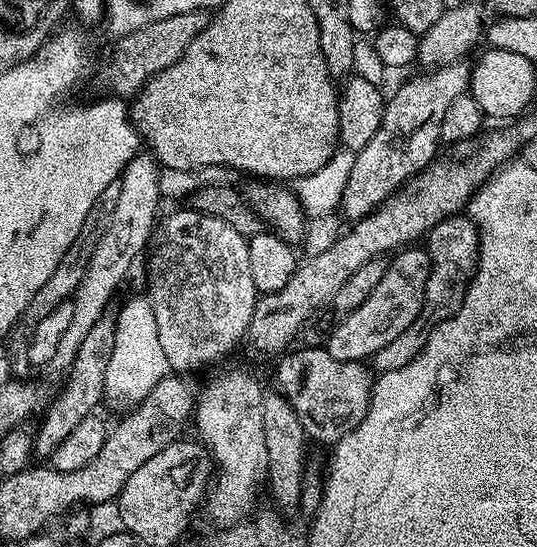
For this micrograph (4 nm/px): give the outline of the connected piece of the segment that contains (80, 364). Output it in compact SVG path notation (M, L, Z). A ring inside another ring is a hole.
M106 315L99 319L99 323L95 323L95 327L91 327L91 331L87 331L87 339L83 339L83 343L79 346L79 355L75 355L73 366L69 368L64 378L66 381L61 389L61 397L54 396L40 418L41 430L36 430L33 438L33 452L38 458L40 456L45 459L52 458L55 447L59 447L59 443L63 443L63 439L67 439L67 435L71 435L75 427L83 423L83 419L98 412L97 404L102 404L105 396L107 363L111 363L111 350L115 348L116 326L116 320Z

